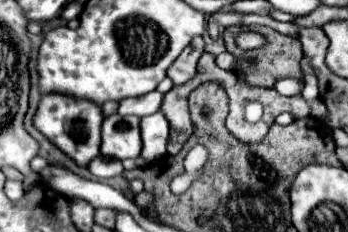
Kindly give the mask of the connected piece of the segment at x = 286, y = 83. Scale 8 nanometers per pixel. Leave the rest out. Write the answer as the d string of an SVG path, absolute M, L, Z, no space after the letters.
M280 77L280 79L276 79L276 85L274 85L274 89L278 93L288 95L288 97L300 95L302 87L304 87L304 79L298 79L298 77Z

